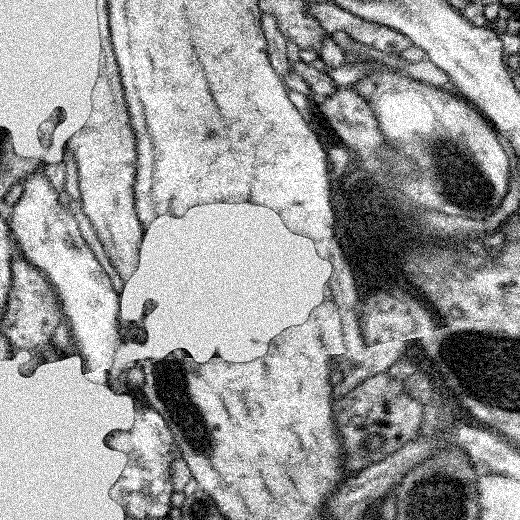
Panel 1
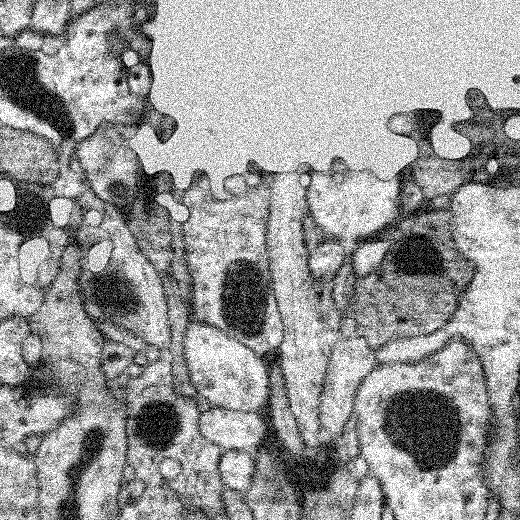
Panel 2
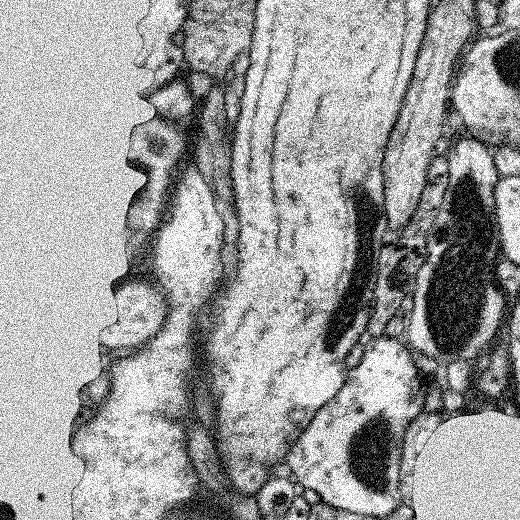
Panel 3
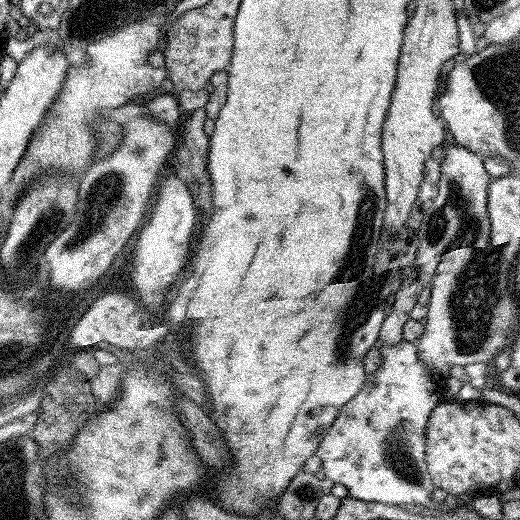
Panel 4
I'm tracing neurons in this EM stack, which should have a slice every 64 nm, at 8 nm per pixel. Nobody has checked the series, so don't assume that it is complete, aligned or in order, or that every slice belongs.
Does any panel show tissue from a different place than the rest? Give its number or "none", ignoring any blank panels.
2

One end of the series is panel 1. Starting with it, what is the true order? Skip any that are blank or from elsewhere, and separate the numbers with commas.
1, 4, 3

